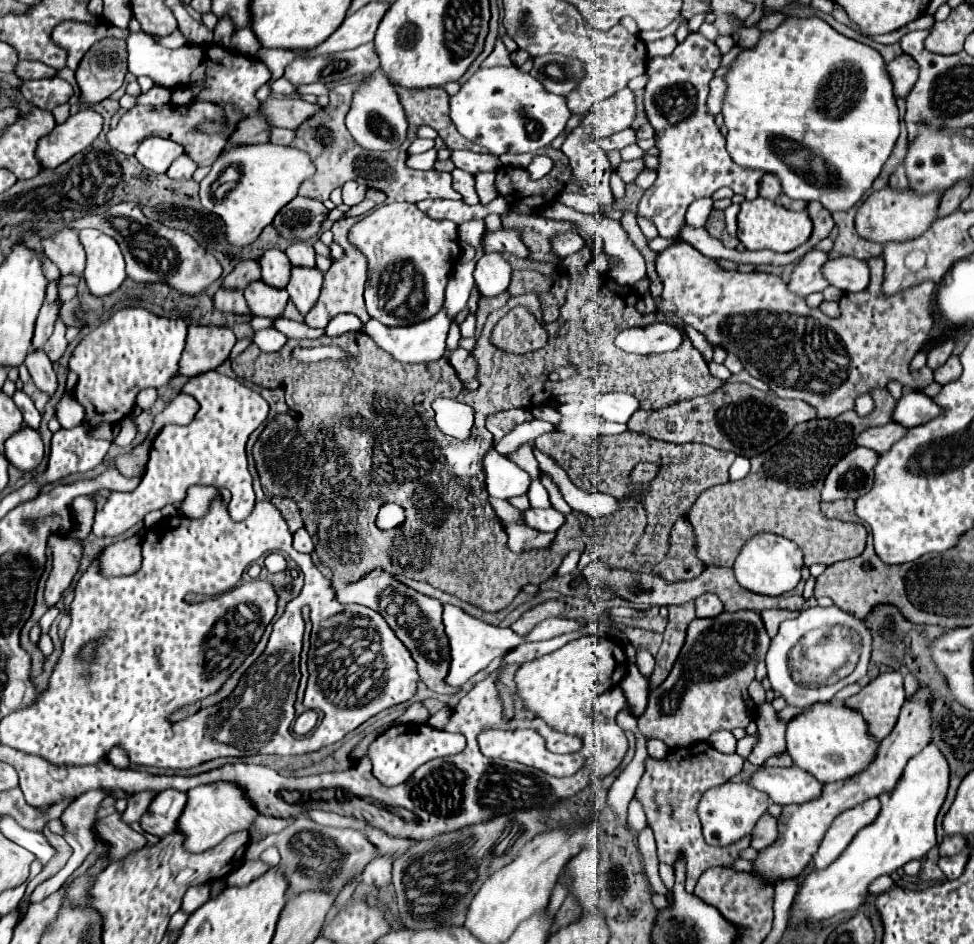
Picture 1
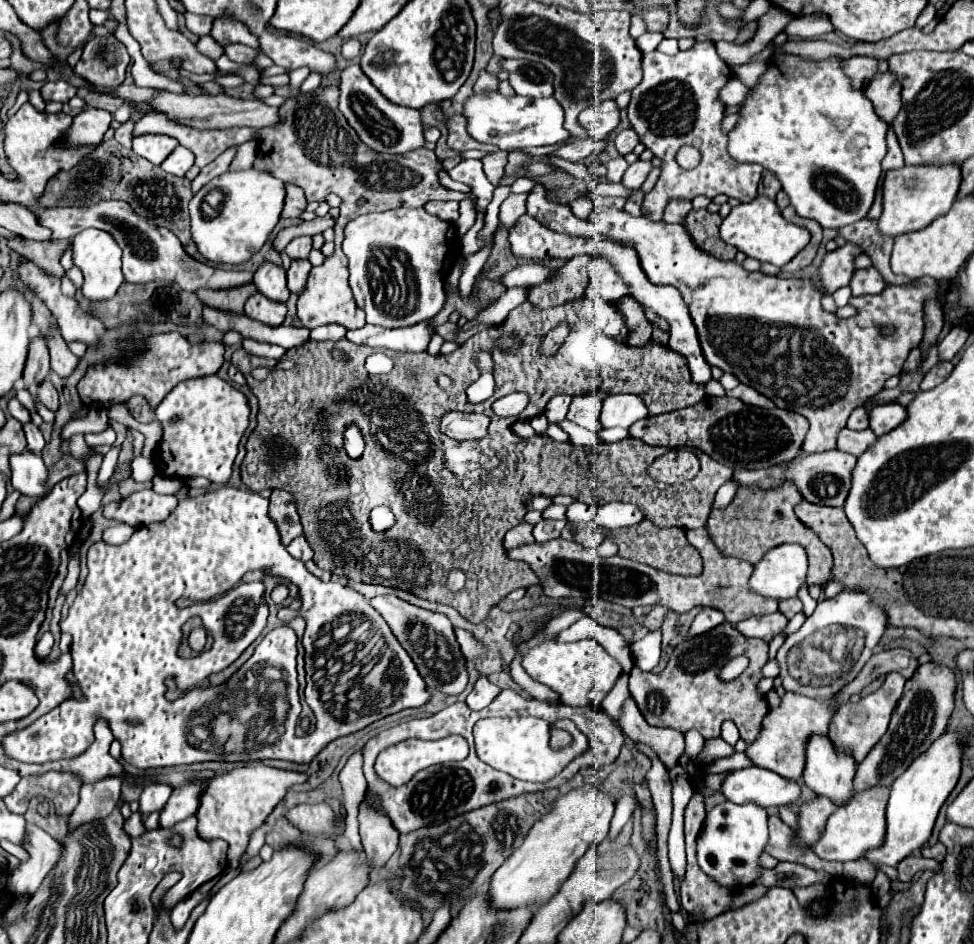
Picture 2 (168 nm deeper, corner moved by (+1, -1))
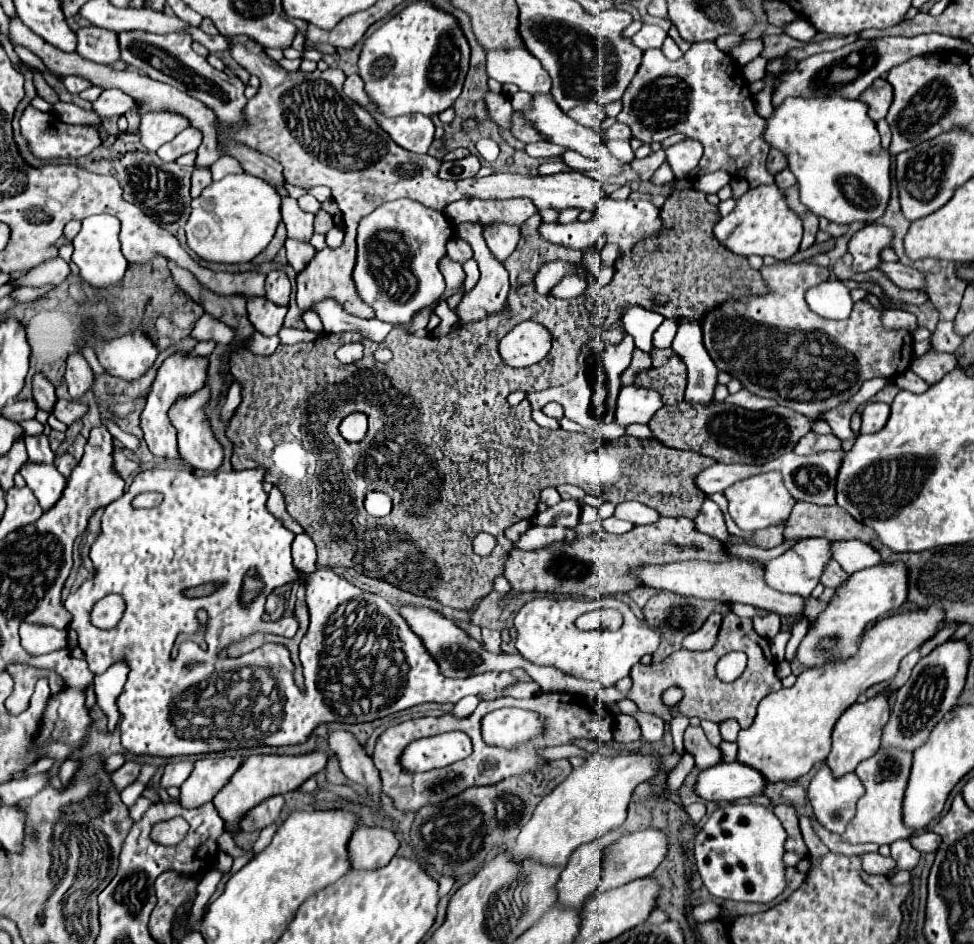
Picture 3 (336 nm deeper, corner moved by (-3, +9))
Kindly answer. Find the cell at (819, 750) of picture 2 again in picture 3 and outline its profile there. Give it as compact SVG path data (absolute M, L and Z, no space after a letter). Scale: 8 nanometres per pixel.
M823 764L809 786L809 802L815 820L833 834L843 834L855 816L857 800L865 794L861 780L853 774L835 780Z

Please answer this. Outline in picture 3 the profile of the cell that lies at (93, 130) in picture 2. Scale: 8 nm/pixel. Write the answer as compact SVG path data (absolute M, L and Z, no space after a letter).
M109 88L105 90L95 102L93 102L93 110L99 116L123 116L125 112L137 108L137 100L131 98L129 94L125 94L123 90L117 88Z

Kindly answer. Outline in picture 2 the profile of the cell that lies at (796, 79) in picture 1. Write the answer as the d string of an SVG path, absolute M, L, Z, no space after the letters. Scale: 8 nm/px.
M775 54L759 82L749 88L739 108L739 118L729 132L729 154L737 162L755 162L773 172L799 216L817 220L823 228L841 228L867 216L881 176L881 160L887 154L889 124L881 120L861 88L851 86L843 70L845 58L829 56L811 60L797 54Z

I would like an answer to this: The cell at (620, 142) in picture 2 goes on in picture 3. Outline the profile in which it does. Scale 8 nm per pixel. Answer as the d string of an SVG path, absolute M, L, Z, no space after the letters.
M615 122L607 132L605 132L605 138L609 140L631 140L631 130L627 124L621 124L621 122Z

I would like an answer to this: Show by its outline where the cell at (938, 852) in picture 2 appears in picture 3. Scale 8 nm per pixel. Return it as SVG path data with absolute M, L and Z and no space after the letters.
M919 830L919 832L915 832L915 834L909 838L911 846L913 846L915 850L923 852L923 854L935 852L935 850L939 848L939 840L941 840L941 838L939 838L935 832L929 832L929 830Z

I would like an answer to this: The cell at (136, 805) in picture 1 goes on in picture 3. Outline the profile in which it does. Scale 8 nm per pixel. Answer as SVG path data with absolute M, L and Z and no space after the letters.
M191 760L167 764L165 772L163 772L163 778L161 778L161 786L165 786L165 788L181 786L189 778L189 774L193 772L193 766L195 766L195 762L191 762Z

